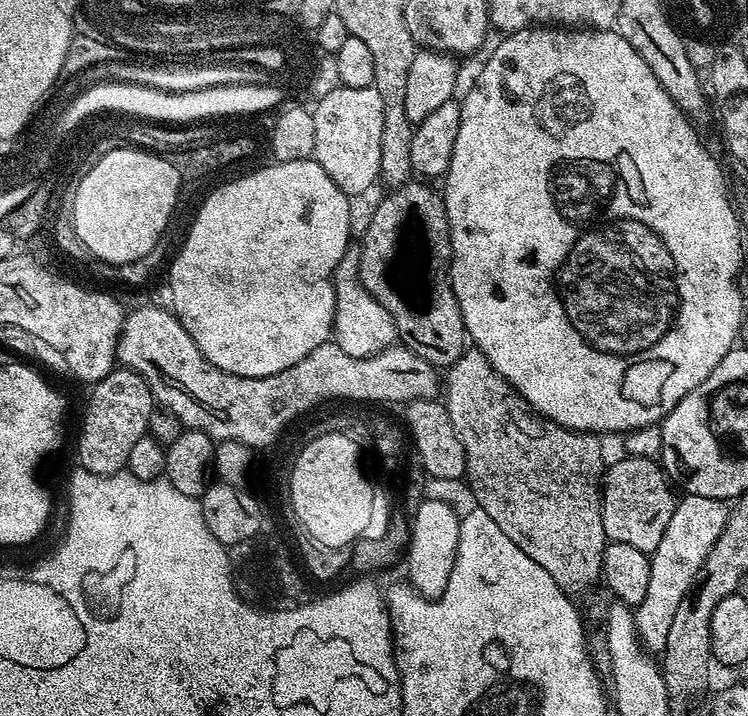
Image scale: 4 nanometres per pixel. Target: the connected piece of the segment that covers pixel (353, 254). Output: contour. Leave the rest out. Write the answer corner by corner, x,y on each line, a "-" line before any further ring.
349,247
338,262
334,273
336,285
336,313
332,319
334,343
354,358
366,358
378,354
393,347
398,340
392,315
368,293
363,281
360,280
360,254
359,247

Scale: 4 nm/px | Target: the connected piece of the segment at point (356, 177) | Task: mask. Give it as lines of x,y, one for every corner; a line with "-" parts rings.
372,87
372,100
356,100
356,112
315,112
314,118
314,159
320,163
322,170
330,174
332,181
349,197
356,198
359,192
364,192
380,176
380,159
382,158
382,94

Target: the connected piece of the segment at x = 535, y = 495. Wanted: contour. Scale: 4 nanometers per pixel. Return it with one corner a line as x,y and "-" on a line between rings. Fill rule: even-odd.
472,346
469,347
459,358
450,365
450,367
443,373
442,376
442,403
444,408
450,414
450,422
454,422
454,430
458,433
458,442
462,442
462,450
466,454
466,474
474,474
474,476
494,476
500,472
502,478
510,478
512,482
512,490
514,498
518,496
520,500
524,498
524,502
536,502
546,508
542,514
534,514
534,516
544,516
546,520
540,522
540,530
530,530
530,534
534,534
534,538
540,538
544,542
548,542
554,558
550,558
550,562
546,566
566,566
566,568
550,568
546,570
546,574
550,574
550,578
554,578
554,582
558,582
558,586
563,592
569,594
577,594
576,592
588,592
596,583
600,584
602,580
604,547
606,545
606,537
604,535
604,527
602,526
602,481
606,471
606,459
604,460
604,448
600,445
601,437
589,431
576,432
572,428
563,428
562,425
556,424
553,420
548,420
546,417
533,412
532,407
526,403
516,389
511,384
507,384
500,375
498,370
494,370
494,366
490,366
490,362
485,356
480,353
480,349

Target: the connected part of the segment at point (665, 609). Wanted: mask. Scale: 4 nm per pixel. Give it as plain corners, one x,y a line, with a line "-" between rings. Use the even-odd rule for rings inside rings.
681,495
676,501
674,514
670,514
670,523
666,526
666,534
662,534
662,542
650,554
650,587
646,590
646,598
635,605
636,636
649,654
663,653
666,637
670,634
670,626
674,622
674,613
678,606
688,597
697,576
700,575
704,560
710,554
714,542
718,542
718,534
728,521
729,509
725,501
701,496

